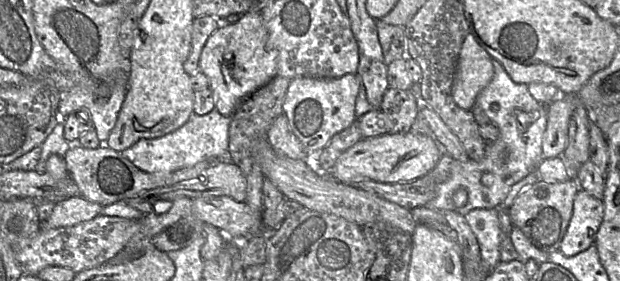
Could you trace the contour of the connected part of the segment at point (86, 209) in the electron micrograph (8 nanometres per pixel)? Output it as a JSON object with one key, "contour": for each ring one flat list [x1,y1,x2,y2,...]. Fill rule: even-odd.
{"contour":[[81,195,61,199,55,203,49,218,41,223,41,229,72,226,91,220,101,214,102,208]]}

